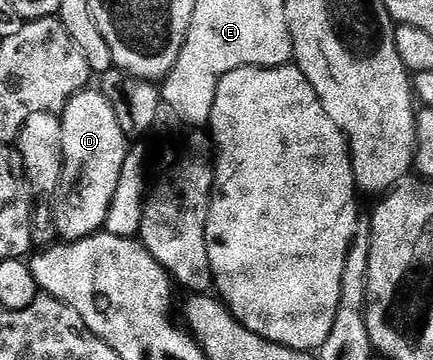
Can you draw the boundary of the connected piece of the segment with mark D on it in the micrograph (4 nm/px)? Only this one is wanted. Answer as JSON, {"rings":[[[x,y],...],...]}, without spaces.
{"rings":[[[84,90],[61,110],[63,121],[63,173],[54,189],[55,228],[64,241],[80,240],[106,225],[109,206],[117,190],[121,166],[129,151],[129,138],[113,114],[102,91]]]}

